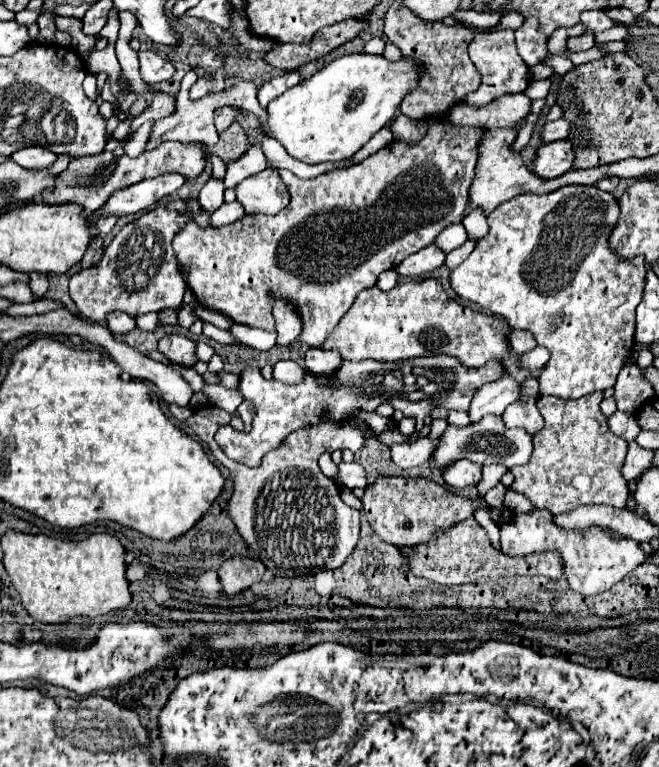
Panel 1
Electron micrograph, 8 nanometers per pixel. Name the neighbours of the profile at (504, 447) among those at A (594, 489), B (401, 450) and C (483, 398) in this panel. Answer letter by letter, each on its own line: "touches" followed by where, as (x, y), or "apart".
A: touches (530, 454)
B: touches (432, 450)
C: touches (485, 415)

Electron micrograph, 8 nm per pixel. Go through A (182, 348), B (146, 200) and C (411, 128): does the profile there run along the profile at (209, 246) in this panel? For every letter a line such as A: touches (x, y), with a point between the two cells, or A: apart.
A: apart
B: apart
C: touches (415, 141)

